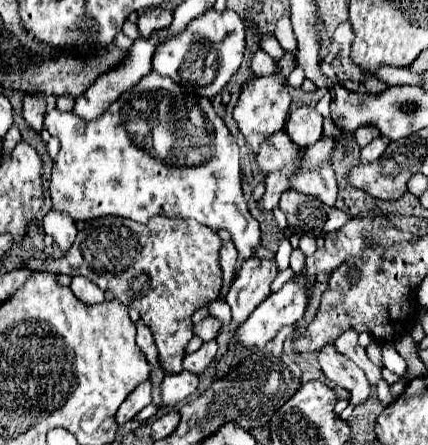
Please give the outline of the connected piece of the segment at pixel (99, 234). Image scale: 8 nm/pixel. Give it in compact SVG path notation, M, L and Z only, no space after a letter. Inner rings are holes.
M103 216L85 222L67 256L59 260L45 258L43 266L37 266L37 258L29 258L23 268L85 276L101 290L111 290L121 304L135 308L151 328L159 366L167 374L179 374L183 370L185 346L193 338L193 312L207 308L219 296L221 246L223 242L217 232L203 228L195 220L153 216L149 222L139 224L127 218Z

